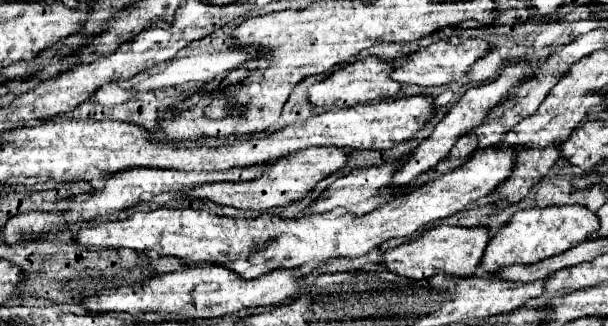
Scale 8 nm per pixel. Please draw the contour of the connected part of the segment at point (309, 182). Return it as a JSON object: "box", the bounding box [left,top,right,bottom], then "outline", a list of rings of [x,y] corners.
{"box":[184,146,348,210],"outline":[[[314,146],[314,148],[306,148],[306,150],[298,150],[292,154],[282,156],[280,160],[276,160],[272,164],[272,168],[264,174],[260,174],[256,180],[248,180],[248,182],[216,182],[216,184],[204,184],[198,186],[190,192],[184,192],[186,196],[198,198],[198,200],[212,200],[216,204],[224,204],[224,206],[234,206],[234,208],[242,208],[242,210],[268,210],[274,206],[286,206],[294,200],[300,200],[306,196],[306,192],[310,192],[322,178],[330,176],[332,172],[340,170],[342,166],[346,166],[348,162],[348,152],[340,150],[340,148],[328,148],[328,146]]]}

